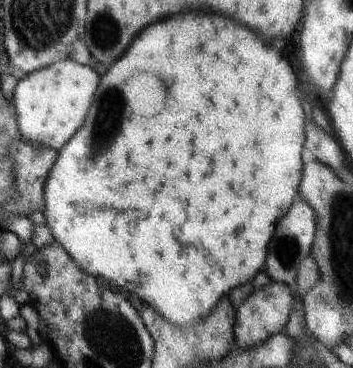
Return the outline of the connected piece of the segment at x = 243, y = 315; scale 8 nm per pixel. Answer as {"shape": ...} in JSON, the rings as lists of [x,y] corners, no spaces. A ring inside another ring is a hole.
{"shape":[[[270,282],[260,289],[255,289],[242,302],[242,305],[235,310],[235,326],[233,334],[235,337],[234,345],[238,346],[242,351],[248,351],[252,347],[260,347],[264,341],[268,341],[270,337],[274,337],[277,333],[285,333],[288,317],[292,313],[292,303],[296,301],[297,295],[290,295],[290,287],[288,285],[280,285],[280,283]]]}

